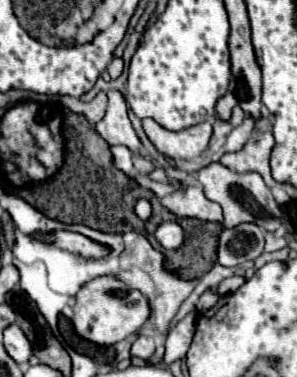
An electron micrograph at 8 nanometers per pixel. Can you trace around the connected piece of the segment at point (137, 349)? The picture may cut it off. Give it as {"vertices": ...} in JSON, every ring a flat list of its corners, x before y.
{"vertices":[[138,334,130,352,132,352,132,356,142,358,142,360,150,358,154,354,154,338,146,336,146,334]]}

